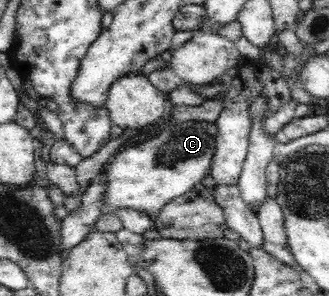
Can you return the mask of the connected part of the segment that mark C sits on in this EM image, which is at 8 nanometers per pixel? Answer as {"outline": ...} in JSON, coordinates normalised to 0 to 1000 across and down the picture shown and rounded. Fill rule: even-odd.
{"outline":[[[568,405],[517,426],[477,463],[356,514],[331,534],[331,561],[313,574],[319,662],[307,723],[347,726],[356,706],[398,703],[447,720],[471,747],[495,696],[574,649],[635,588],[660,453],[647,412]]]}

